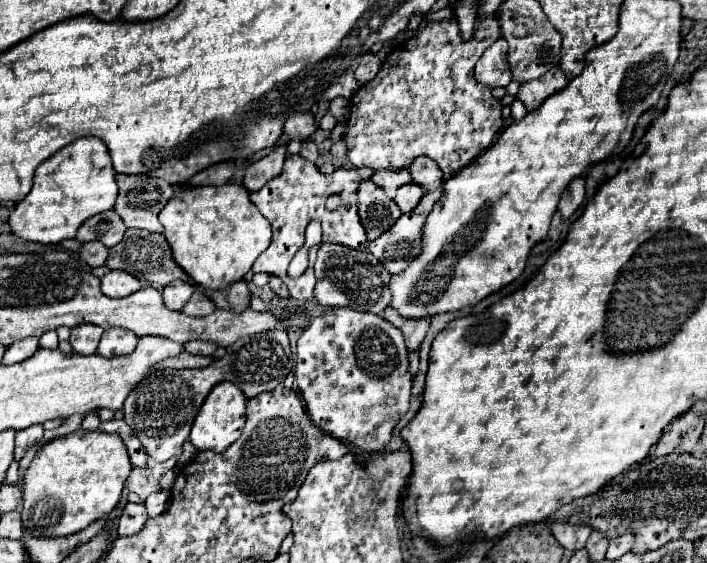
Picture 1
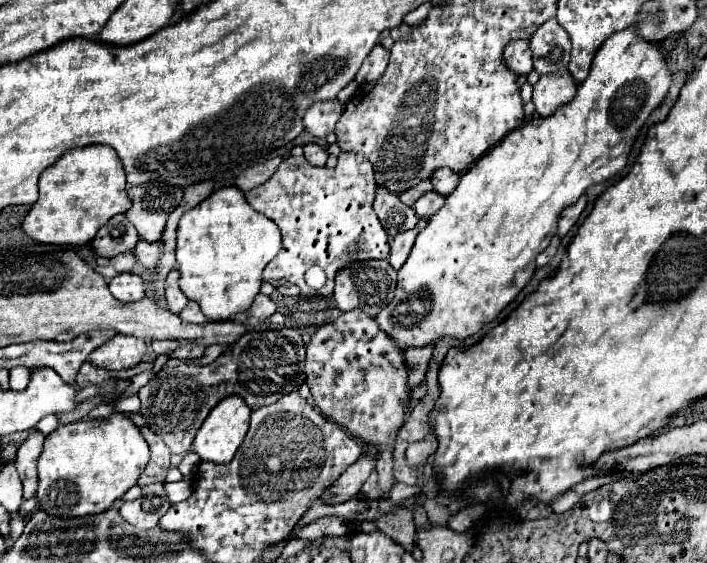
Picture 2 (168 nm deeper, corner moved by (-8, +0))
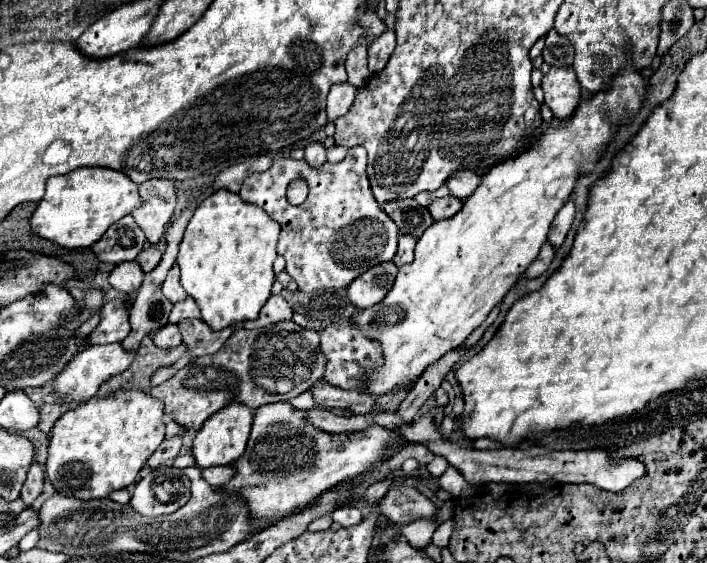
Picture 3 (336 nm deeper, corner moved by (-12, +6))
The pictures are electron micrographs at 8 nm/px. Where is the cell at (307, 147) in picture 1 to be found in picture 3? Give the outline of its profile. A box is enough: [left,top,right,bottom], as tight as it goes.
[304,142,326,168]

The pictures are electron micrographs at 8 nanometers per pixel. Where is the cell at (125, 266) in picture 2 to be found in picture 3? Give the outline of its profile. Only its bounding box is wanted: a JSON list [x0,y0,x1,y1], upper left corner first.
[134,246,162,272]

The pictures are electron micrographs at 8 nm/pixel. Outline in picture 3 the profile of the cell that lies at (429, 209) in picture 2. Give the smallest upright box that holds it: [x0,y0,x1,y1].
[428,196,462,220]

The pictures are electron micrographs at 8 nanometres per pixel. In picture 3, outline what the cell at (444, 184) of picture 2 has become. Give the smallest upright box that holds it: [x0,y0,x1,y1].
[446,170,480,200]

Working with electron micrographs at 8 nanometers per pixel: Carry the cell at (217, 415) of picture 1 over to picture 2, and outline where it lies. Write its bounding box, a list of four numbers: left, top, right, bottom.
[192,398,250,464]

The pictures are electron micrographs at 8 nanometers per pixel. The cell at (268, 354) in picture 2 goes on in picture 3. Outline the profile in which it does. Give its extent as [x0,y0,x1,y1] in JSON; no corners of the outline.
[150,320,324,434]

